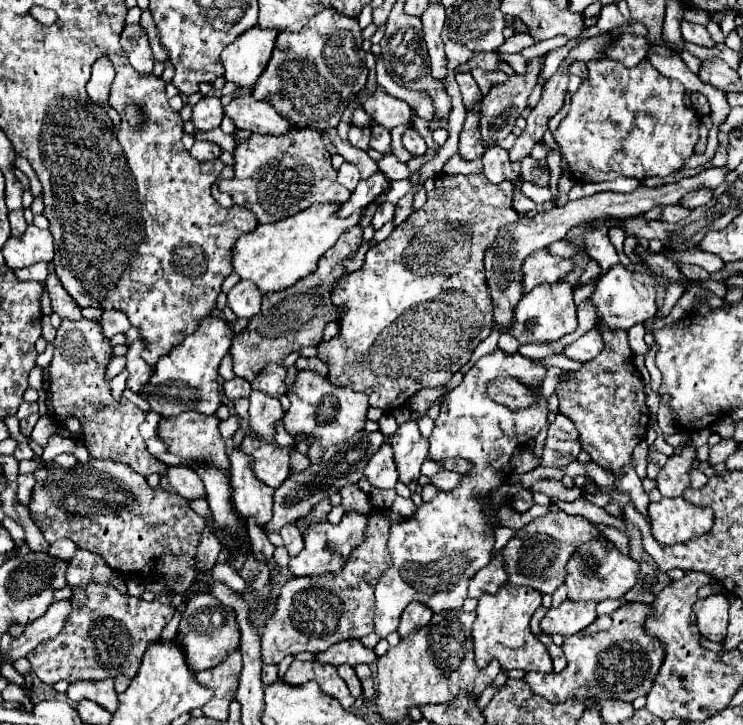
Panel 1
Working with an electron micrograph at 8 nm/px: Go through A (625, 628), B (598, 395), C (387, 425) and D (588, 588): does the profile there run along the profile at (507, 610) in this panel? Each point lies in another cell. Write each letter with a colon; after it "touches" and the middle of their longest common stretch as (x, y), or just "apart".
A: touches (540, 672)
B: apart
C: apart
D: apart

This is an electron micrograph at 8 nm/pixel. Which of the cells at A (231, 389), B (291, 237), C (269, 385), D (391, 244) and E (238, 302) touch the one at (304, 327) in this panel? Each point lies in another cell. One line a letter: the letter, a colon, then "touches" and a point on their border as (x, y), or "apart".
A: touches (243, 378)
B: touches (316, 264)
C: touches (265, 366)
D: touches (332, 290)
E: touches (260, 307)

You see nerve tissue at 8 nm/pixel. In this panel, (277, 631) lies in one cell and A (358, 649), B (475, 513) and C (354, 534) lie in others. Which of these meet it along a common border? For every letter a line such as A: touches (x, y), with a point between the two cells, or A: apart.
A: touches (337, 643)
B: touches (382, 576)
C: touches (350, 552)

